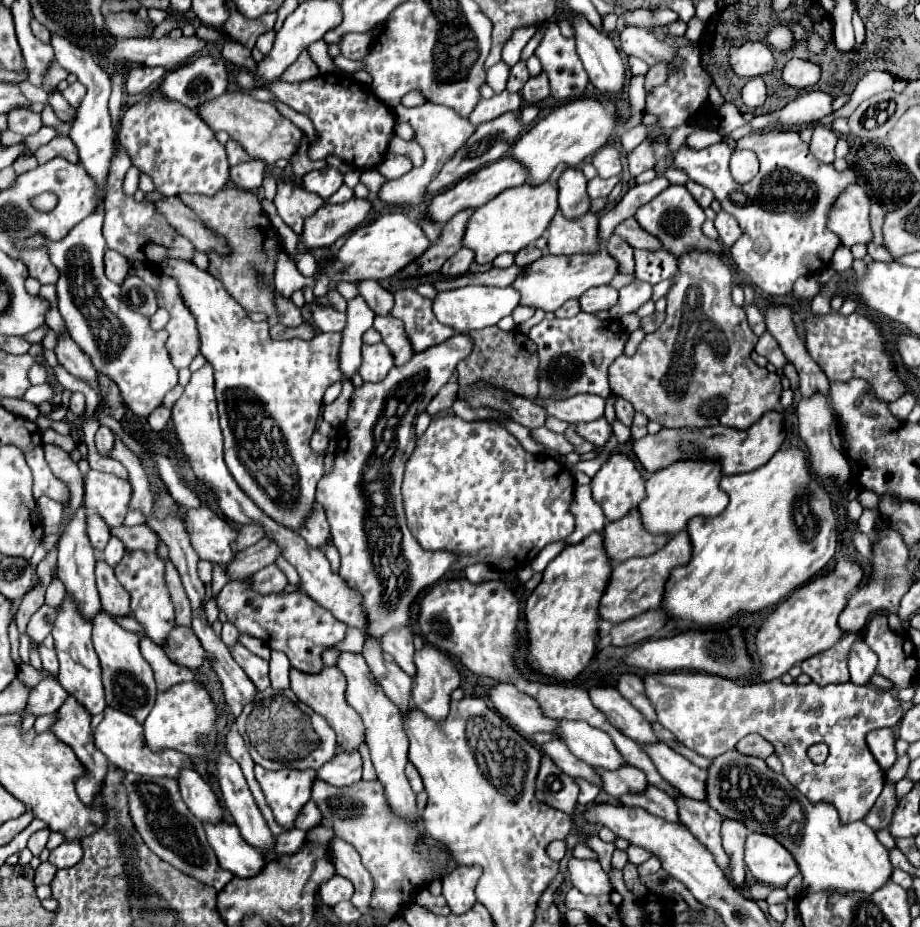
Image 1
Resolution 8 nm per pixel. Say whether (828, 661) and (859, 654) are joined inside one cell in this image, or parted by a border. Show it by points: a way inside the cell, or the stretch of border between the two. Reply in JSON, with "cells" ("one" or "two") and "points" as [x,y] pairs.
{"cells":"two","points":[[850,681],[847,656],[860,633]]}

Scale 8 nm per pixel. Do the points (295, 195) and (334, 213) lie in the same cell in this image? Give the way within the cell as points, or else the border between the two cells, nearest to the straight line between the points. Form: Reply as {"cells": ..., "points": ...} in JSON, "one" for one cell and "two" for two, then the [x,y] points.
{"cells":"two","points":[[299,235],[302,235],[303,222],[306,222],[307,218],[313,216],[323,206],[324,201]]}

